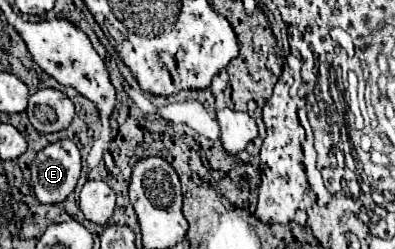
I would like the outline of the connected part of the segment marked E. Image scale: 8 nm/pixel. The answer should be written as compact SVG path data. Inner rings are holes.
M70 139L50 143L36 153L30 171L36 199L46 205L62 203L78 183L82 171L80 151Z

